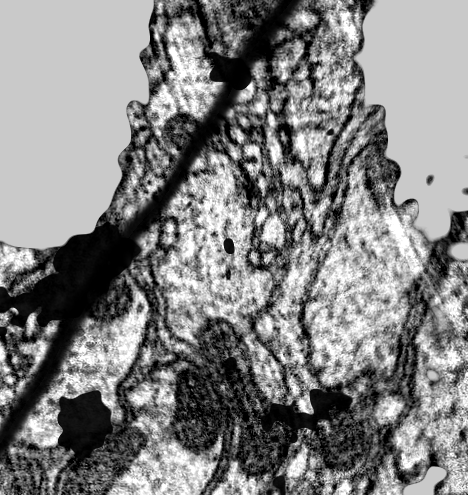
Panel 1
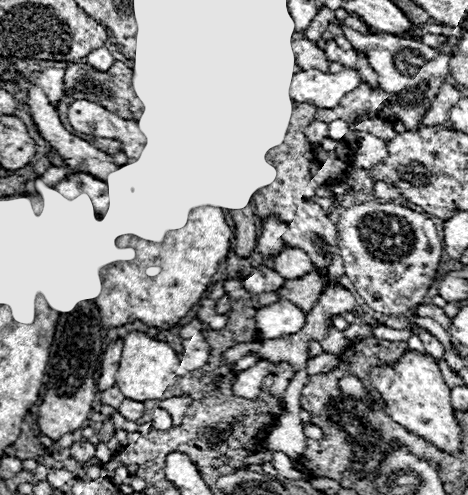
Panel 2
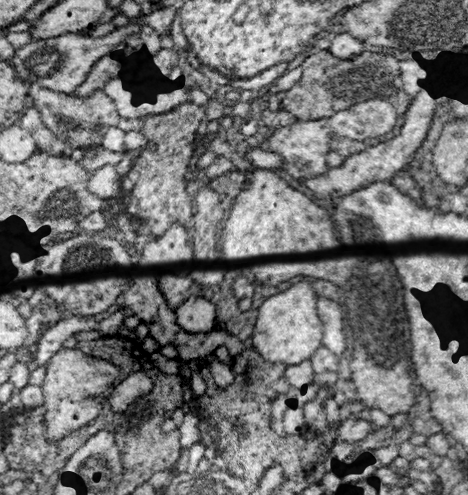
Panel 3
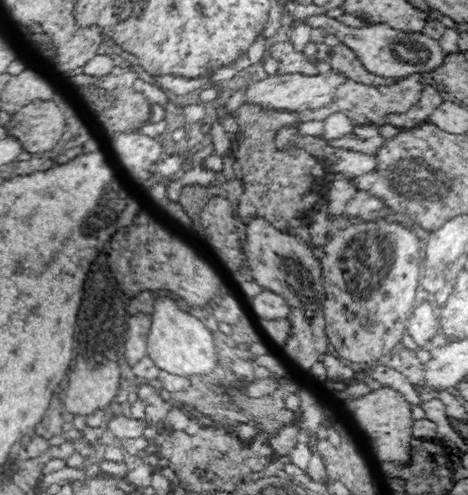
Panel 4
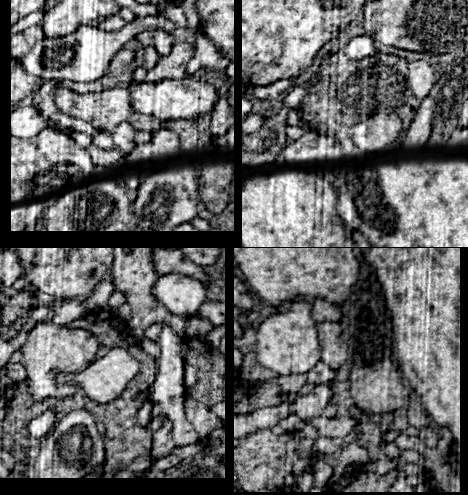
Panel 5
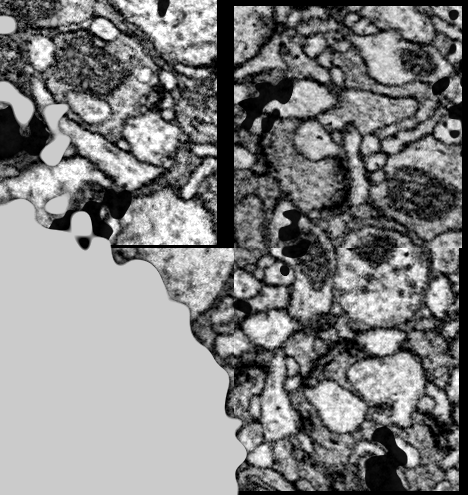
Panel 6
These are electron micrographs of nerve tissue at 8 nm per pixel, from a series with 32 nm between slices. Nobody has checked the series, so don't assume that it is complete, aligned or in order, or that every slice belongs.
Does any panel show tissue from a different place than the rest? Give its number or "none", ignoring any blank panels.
1

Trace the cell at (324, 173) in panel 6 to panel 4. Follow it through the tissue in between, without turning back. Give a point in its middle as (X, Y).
(280, 184)

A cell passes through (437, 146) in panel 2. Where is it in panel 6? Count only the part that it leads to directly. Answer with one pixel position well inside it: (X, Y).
(432, 188)

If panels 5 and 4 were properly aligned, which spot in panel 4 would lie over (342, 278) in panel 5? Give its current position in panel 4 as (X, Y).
(124, 274)

